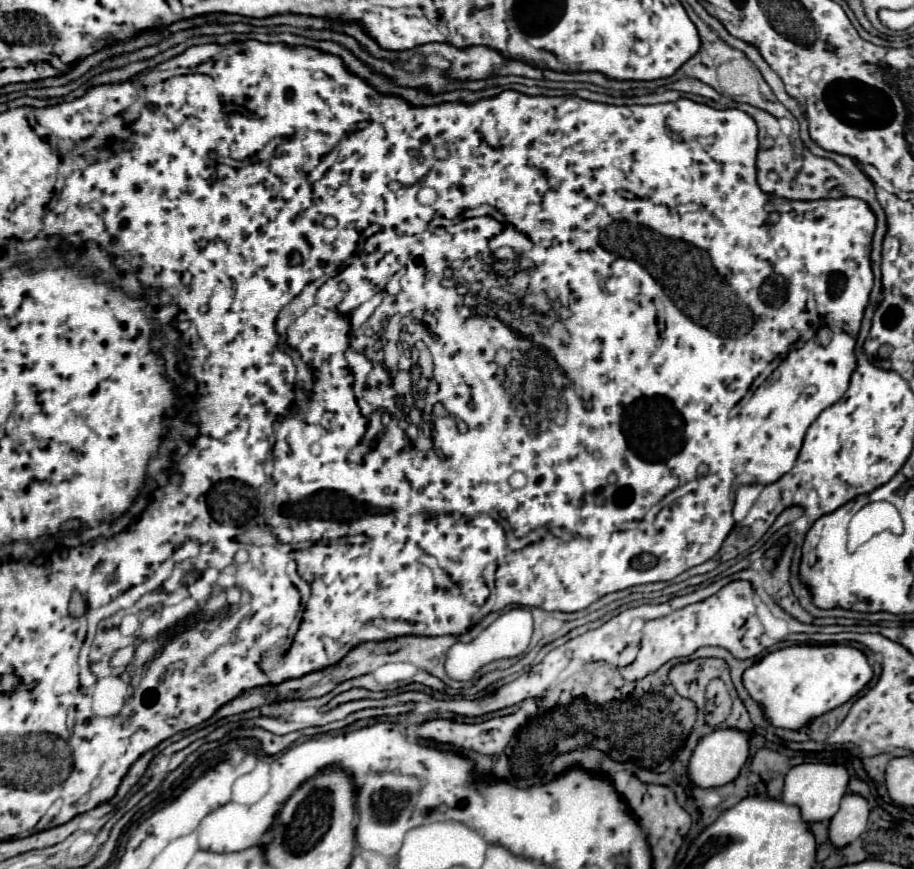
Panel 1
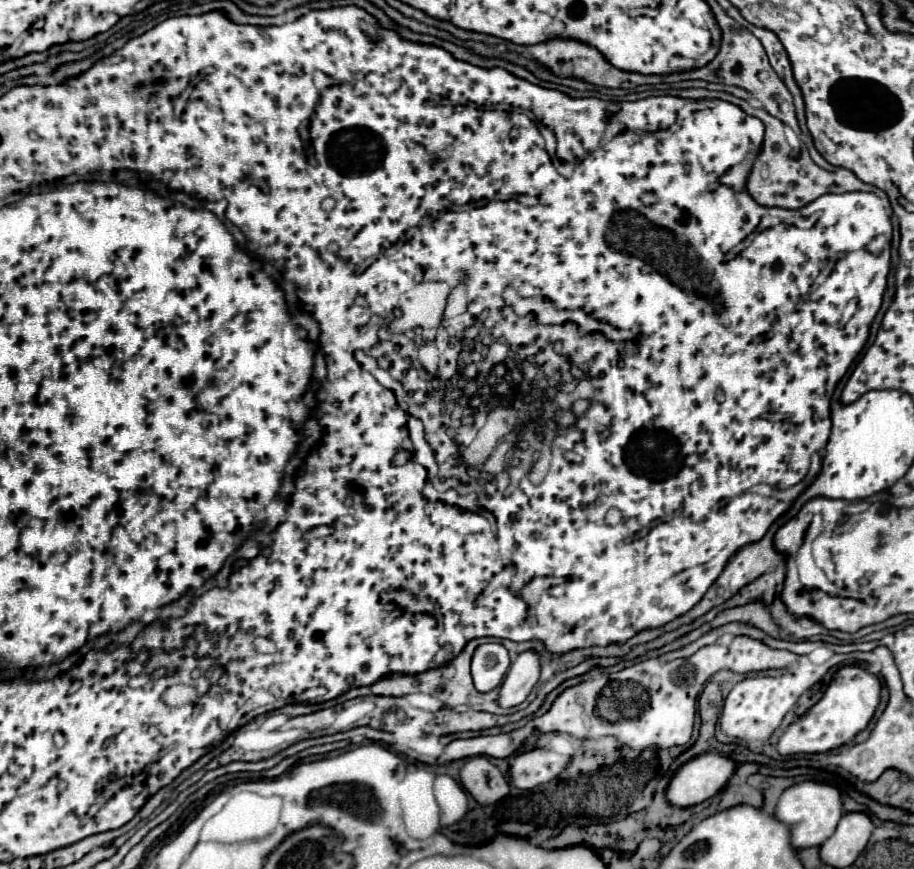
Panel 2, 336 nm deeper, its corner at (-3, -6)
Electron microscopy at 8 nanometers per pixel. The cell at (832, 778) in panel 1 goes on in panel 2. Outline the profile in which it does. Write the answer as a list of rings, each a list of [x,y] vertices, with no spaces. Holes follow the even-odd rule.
[[[803,781],[785,789],[775,809],[775,817],[791,829],[791,843],[795,849],[819,847],[825,839],[829,839],[829,835],[833,835],[843,813],[845,811],[843,811],[839,789],[817,781]]]

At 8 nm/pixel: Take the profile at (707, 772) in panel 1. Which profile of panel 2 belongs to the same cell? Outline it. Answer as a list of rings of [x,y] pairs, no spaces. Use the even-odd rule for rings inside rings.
[[[709,751],[709,755],[697,755],[685,763],[667,787],[667,799],[677,807],[691,807],[715,797],[727,779],[733,775],[735,763]]]

